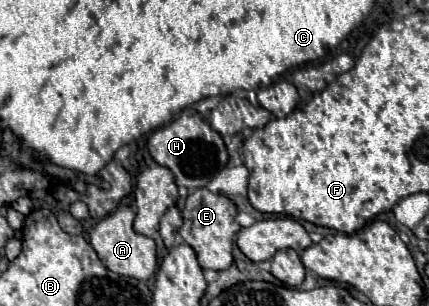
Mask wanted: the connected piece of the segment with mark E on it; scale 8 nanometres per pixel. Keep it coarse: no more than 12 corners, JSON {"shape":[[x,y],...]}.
{"shape":[[196,189],[178,233],[202,269],[230,267],[236,205]]}

